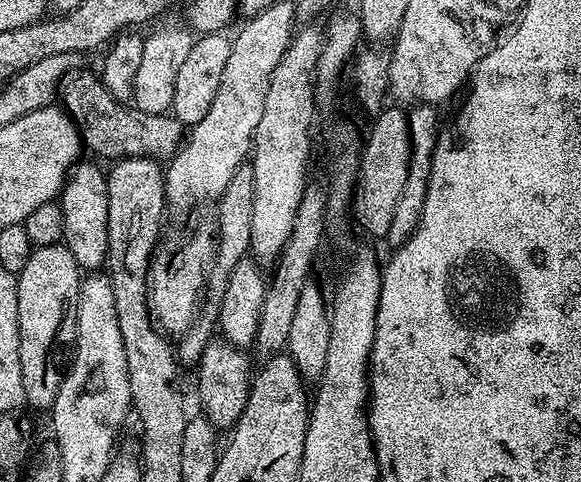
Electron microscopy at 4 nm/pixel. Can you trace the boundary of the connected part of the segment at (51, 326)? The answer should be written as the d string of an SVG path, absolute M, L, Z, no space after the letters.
M64 243L51 247L36 247L27 267L16 274L17 298L19 299L19 367L23 375L25 405L33 409L52 410L59 395L61 379L66 372L73 352L73 342L77 340L77 304L81 294L83 271L75 263L75 255Z

